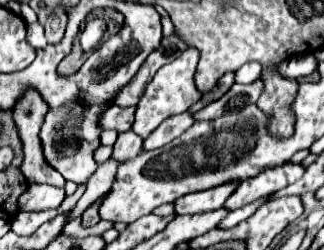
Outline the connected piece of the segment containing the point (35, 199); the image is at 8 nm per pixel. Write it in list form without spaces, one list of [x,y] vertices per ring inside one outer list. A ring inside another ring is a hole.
[[[30,184],[26,192],[18,198],[18,210],[22,212],[40,212],[48,208],[58,208],[66,198],[62,188],[48,184]]]

